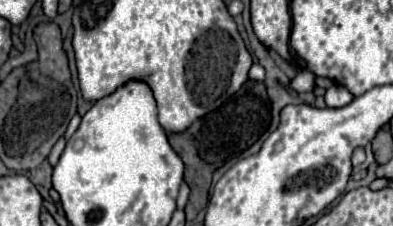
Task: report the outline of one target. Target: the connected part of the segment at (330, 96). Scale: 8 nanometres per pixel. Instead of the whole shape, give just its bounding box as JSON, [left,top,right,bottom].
[325,85,353,107]

